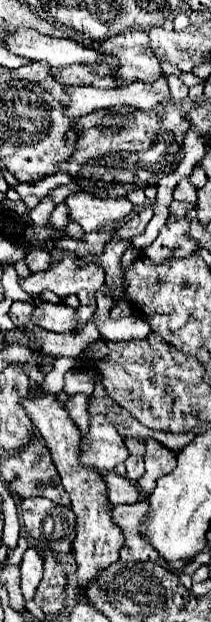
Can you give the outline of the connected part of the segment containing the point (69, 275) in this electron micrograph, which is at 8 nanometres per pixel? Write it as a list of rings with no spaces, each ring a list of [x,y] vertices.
[[[61,258],[59,262],[53,260],[49,270],[33,272],[27,280],[19,280],[21,288],[27,294],[41,294],[45,290],[51,290],[61,298],[69,294],[79,294],[81,290],[95,294],[103,286],[103,282],[105,272],[101,266],[83,266],[75,258]]]

